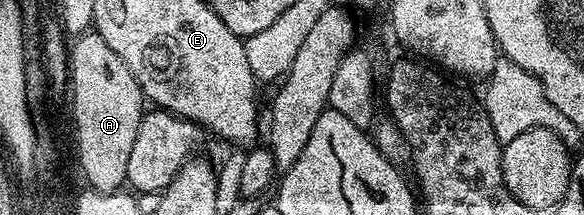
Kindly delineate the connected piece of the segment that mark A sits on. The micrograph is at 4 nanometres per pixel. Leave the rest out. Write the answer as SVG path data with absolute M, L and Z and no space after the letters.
M88 30L74 37L75 45L71 48L71 72L69 79L76 85L76 100L78 101L78 133L82 140L83 164L86 165L87 175L94 181L96 192L118 192L127 184L129 170L129 154L133 150L133 141L137 139L137 126L141 126L145 115L145 97L139 89L137 78L113 54L109 42L101 38L99 33Z

